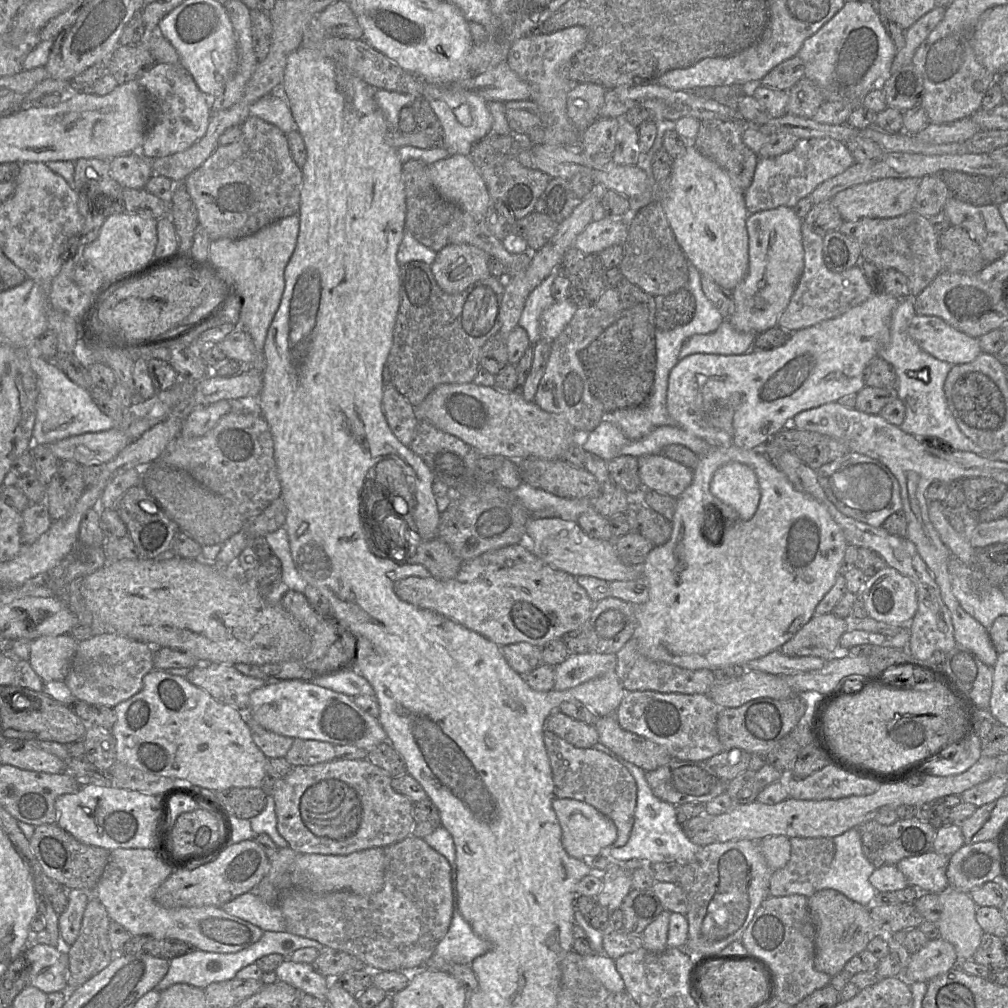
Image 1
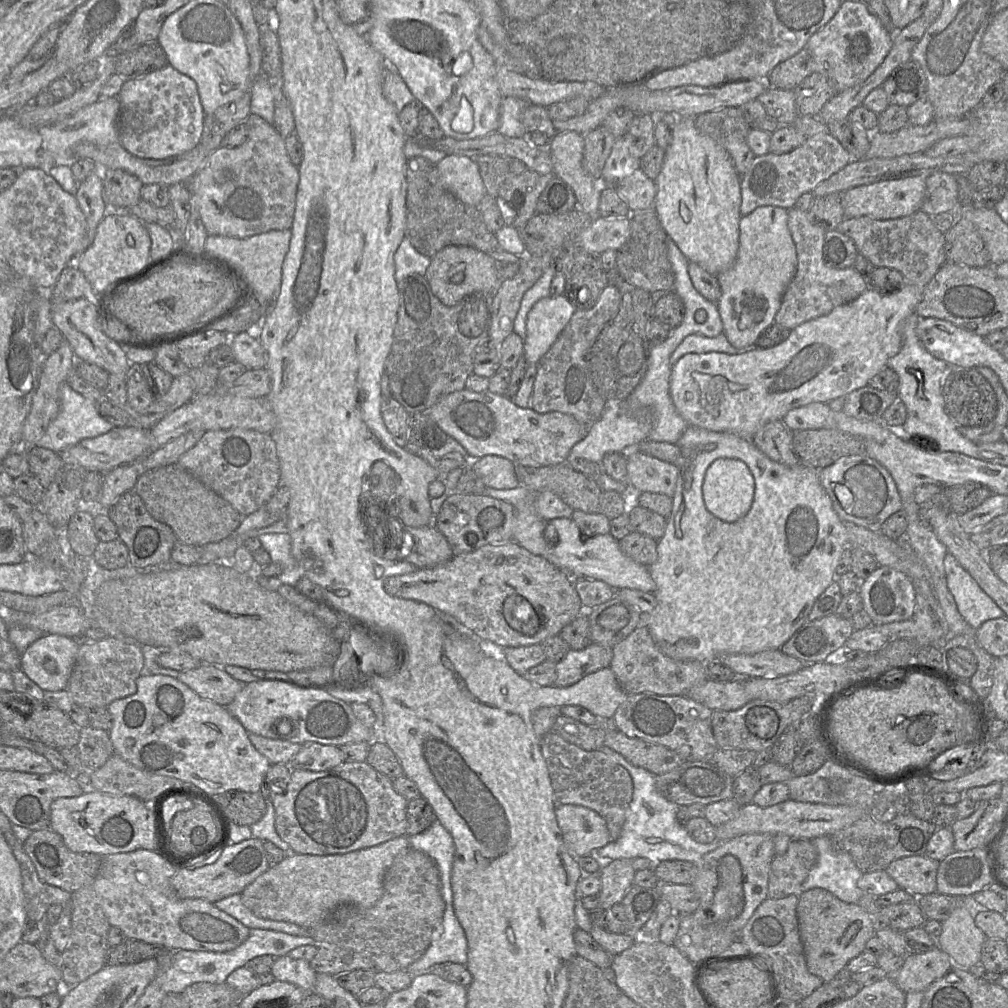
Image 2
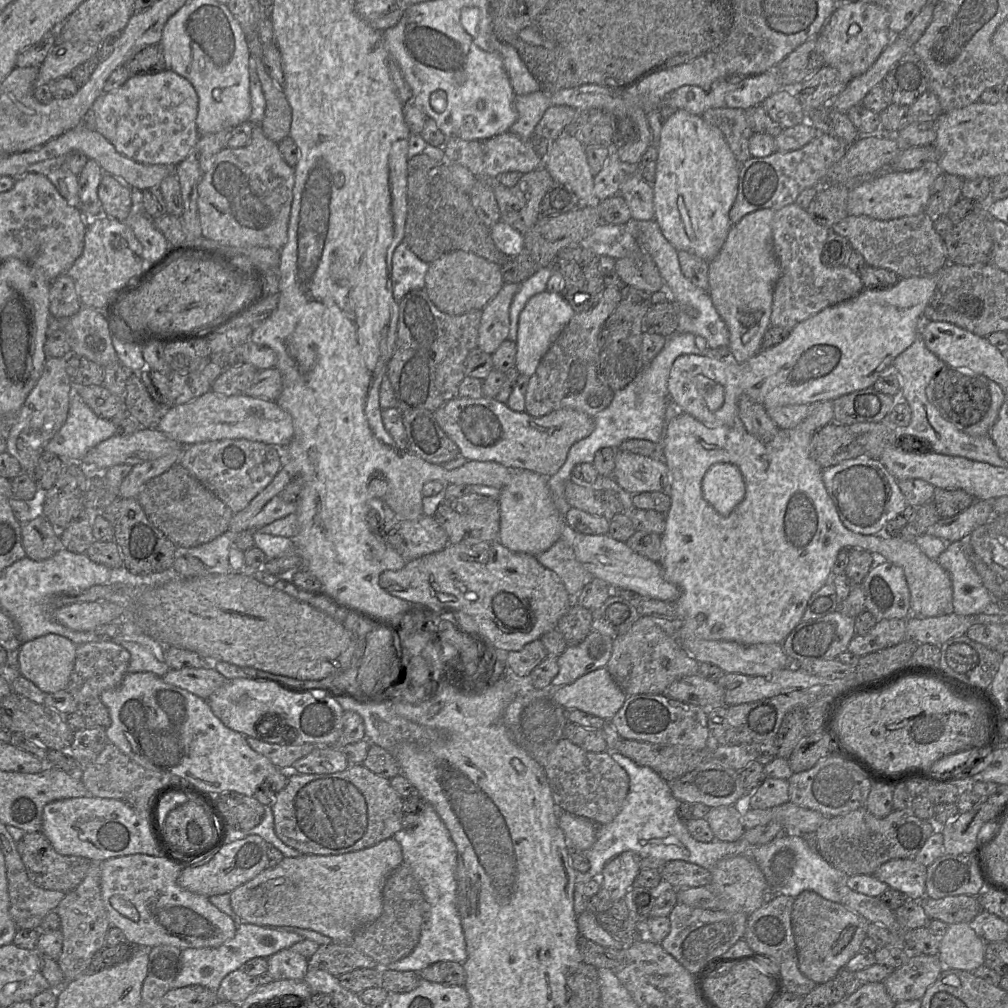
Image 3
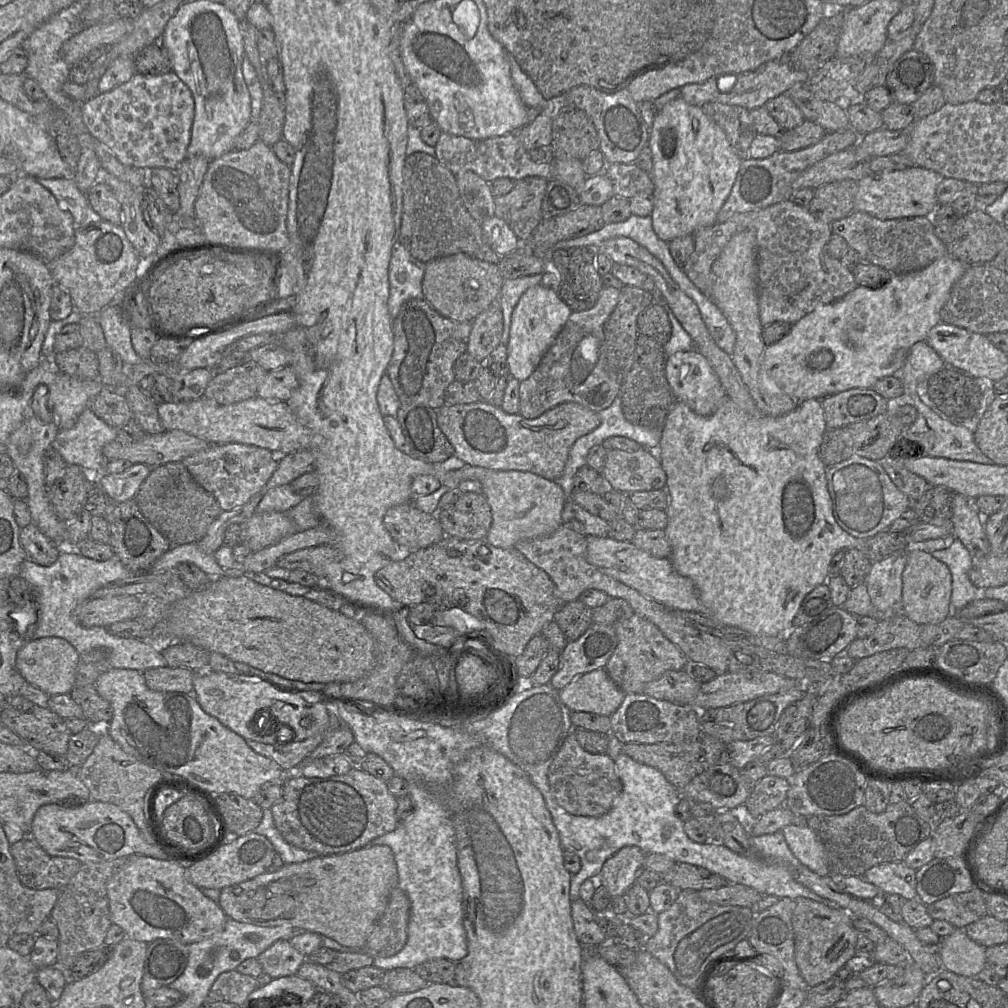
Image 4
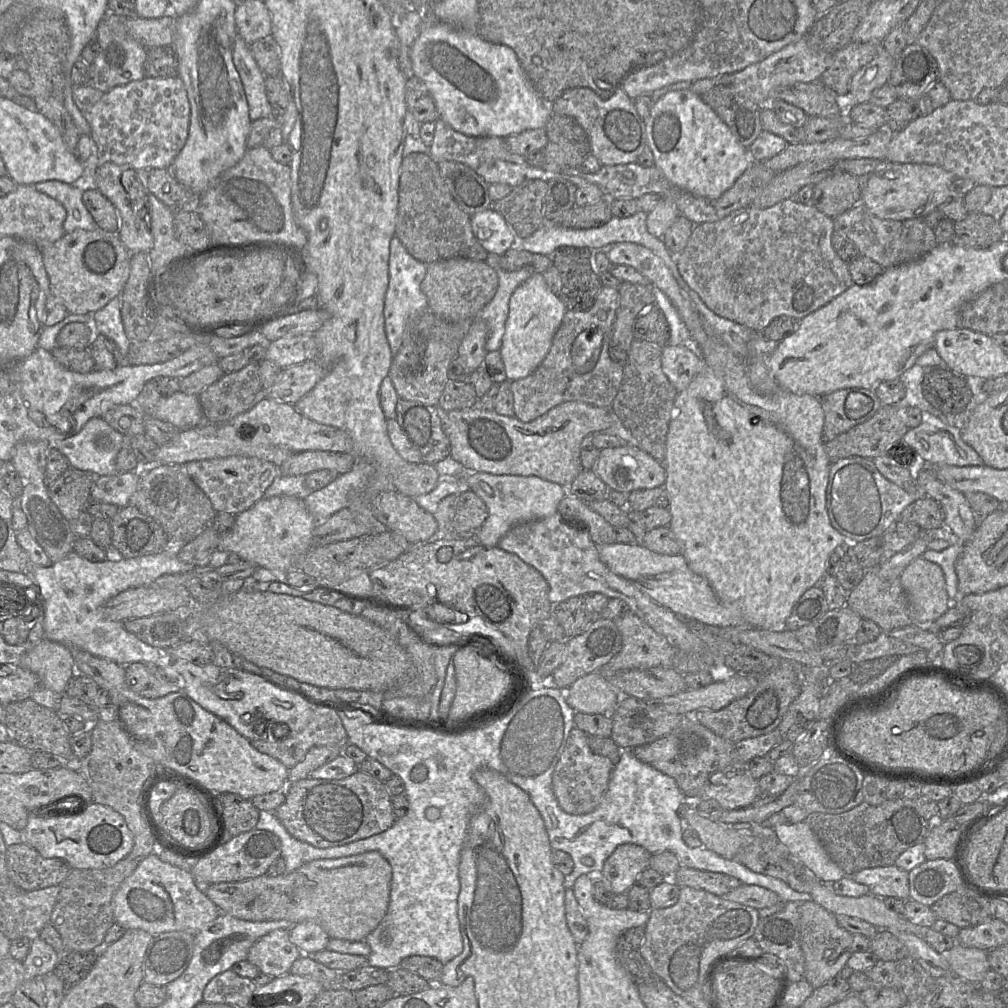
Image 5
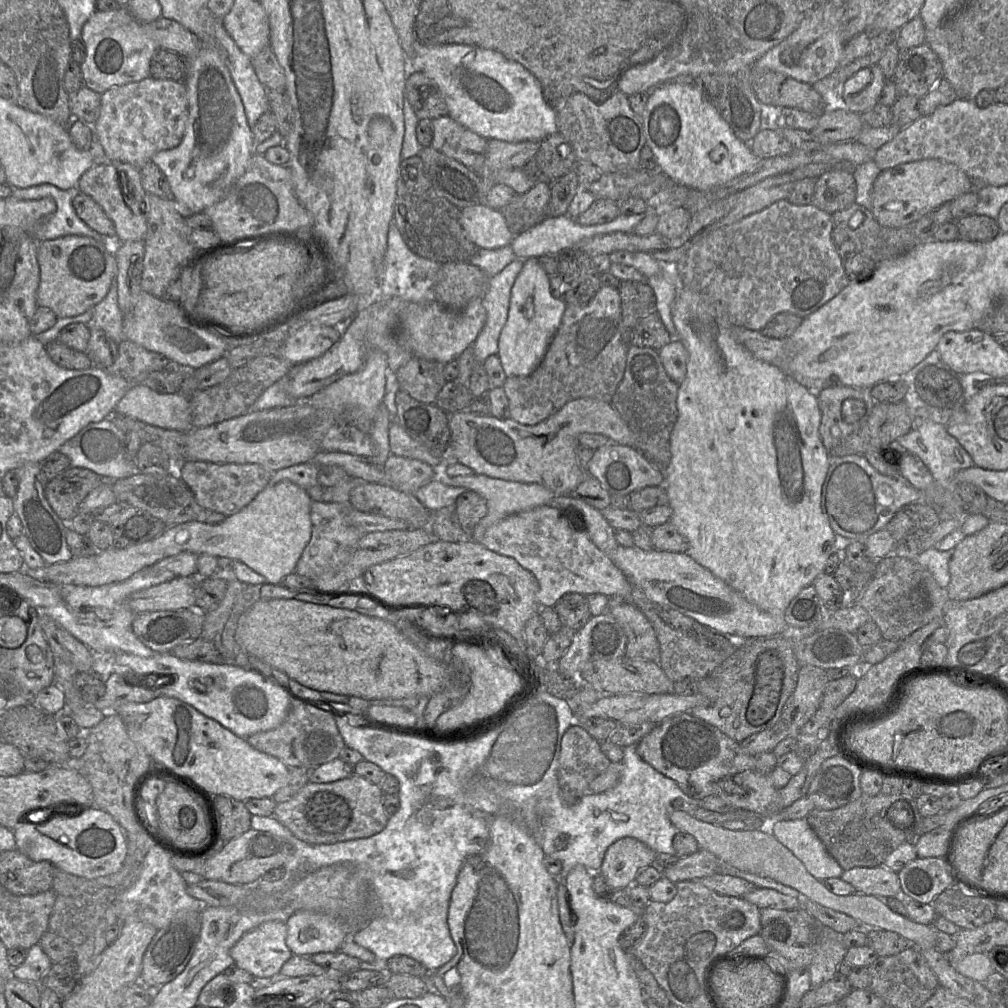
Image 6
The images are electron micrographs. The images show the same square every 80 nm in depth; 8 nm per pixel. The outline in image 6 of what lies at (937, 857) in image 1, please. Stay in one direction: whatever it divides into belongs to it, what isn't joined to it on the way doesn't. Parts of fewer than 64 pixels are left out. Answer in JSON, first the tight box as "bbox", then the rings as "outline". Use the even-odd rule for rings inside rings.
{"bbox":[840,865,901,899],"outline":[[[884,865],[855,867],[845,870],[840,878],[851,884],[856,893],[876,896],[882,899],[901,895],[898,874]]]}

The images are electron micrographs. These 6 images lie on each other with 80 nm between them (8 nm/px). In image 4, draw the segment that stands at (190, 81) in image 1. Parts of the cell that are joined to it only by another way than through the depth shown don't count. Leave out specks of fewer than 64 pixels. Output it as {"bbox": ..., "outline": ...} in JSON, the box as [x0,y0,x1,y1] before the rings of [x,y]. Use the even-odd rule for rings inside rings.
{"bbox":[81,71,195,171],"outline":[[[174,71],[156,76],[135,73],[128,82],[84,102],[81,109],[89,133],[107,145],[124,165],[149,171],[153,168],[175,171],[187,157],[195,103],[190,89]]]}

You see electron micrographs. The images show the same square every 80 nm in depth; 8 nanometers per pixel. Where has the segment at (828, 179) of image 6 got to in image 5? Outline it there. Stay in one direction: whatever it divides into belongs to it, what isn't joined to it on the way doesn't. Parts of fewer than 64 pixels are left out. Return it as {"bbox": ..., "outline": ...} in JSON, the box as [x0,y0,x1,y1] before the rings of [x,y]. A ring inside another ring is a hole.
{"bbox":[812,172,860,219],"outline":[[[837,172],[814,187],[812,205],[832,219],[860,203],[860,186],[857,177]]]}

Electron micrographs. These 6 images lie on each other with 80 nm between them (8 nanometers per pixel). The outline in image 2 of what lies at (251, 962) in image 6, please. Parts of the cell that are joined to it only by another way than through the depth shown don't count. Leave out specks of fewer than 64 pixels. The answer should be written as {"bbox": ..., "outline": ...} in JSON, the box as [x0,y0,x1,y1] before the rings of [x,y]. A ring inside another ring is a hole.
{"bbox":[270,955,317,993],"outline":[[[288,955],[275,958],[270,973],[277,981],[296,985],[307,993],[313,992],[317,973],[311,968],[309,961],[293,959]]]}

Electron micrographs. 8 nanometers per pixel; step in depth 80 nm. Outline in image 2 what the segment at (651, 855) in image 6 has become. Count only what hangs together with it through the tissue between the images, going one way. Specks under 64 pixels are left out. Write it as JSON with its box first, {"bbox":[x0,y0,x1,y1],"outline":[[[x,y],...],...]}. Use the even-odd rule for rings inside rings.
{"bbox":[599,859,636,909],"outline":[[[618,859],[600,871],[601,890],[599,899],[602,908],[609,909],[619,904],[629,888],[634,885],[636,871],[631,864],[632,859]]]}

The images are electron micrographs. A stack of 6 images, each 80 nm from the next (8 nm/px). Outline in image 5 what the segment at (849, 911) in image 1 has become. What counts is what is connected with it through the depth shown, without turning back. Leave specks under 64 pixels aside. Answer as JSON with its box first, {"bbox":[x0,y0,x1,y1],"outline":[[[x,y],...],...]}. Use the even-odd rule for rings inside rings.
{"bbox":[800,901,853,988],"outline":[[[813,901],[800,904],[800,946],[804,954],[804,979],[819,988],[839,975],[852,955],[853,934],[839,926],[836,915]]]}

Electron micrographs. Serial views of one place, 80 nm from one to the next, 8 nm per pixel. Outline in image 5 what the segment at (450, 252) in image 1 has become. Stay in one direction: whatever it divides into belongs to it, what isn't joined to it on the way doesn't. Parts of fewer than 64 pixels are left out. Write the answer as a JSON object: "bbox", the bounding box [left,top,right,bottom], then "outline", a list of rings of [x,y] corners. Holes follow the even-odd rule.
{"bbox":[421,257,498,322],"outline":[[[454,257],[427,264],[421,289],[431,312],[449,322],[461,322],[479,317],[497,292],[498,285],[498,272],[485,260]]]}

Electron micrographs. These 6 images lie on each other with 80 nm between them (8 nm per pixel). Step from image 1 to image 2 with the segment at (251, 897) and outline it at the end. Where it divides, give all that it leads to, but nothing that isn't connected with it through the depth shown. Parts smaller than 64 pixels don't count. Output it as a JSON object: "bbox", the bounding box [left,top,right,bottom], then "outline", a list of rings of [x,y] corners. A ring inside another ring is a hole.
{"bbox":[213,894,311,937],"outline":[[[240,894],[230,895],[213,903],[218,909],[234,917],[249,929],[272,930],[294,936],[311,937],[310,931],[296,924],[257,917],[241,900]]]}

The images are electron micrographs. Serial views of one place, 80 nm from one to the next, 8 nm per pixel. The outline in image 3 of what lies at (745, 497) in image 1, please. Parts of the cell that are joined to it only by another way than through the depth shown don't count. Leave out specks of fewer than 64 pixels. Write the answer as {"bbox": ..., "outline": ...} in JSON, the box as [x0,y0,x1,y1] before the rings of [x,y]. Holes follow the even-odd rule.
{"bbox":[702,463,745,515],"outline":[[[715,463],[702,480],[704,499],[721,515],[729,515],[745,497],[740,469],[730,463]]]}

